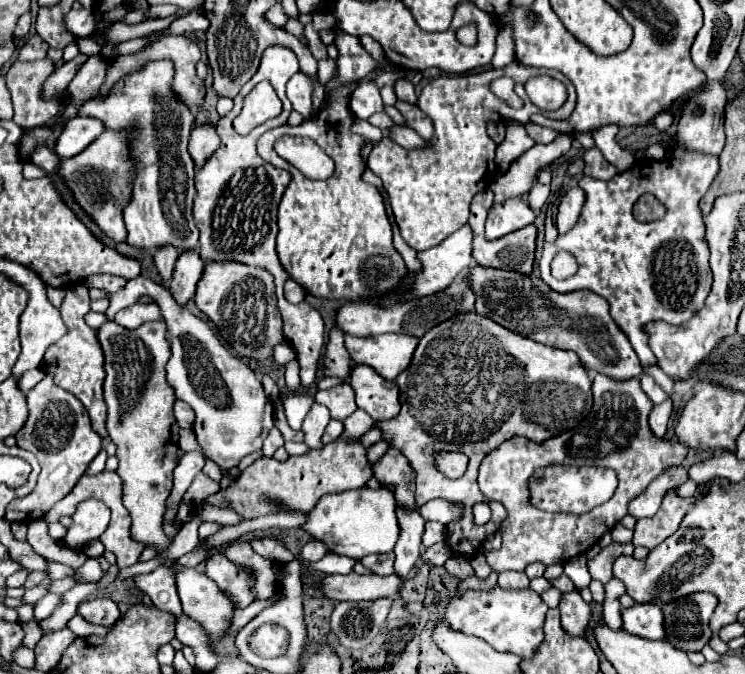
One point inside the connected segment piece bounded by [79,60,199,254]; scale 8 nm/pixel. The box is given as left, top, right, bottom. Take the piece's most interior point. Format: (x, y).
(159, 215)

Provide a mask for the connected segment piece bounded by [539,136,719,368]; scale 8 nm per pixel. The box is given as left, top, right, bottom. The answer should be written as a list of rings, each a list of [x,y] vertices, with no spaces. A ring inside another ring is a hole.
[[[677,136],[661,138],[661,146],[669,152],[665,160],[637,160],[629,170],[619,172],[607,182],[583,176],[579,188],[583,188],[587,200],[575,228],[559,236],[555,244],[545,244],[539,262],[543,282],[555,292],[591,290],[609,302],[611,318],[629,338],[643,368],[657,364],[649,348],[645,324],[651,320],[685,324],[703,308],[713,282],[699,200],[719,172],[719,158],[685,150],[675,140]],[[645,192],[655,194],[667,206],[665,218],[655,222],[637,222],[633,218],[631,208]],[[557,252],[569,252],[577,258],[579,270],[573,278],[557,280],[551,276],[549,266]]]

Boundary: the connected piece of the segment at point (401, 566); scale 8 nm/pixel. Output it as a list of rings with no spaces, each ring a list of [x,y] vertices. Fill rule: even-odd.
[[[397,508],[399,512],[399,526],[401,536],[395,546],[395,574],[401,576],[401,580],[407,580],[411,572],[417,566],[417,560],[421,558],[423,550],[423,524],[425,520],[415,512],[405,512],[403,508]]]

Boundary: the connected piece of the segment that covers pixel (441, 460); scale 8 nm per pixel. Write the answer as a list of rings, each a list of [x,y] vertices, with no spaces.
[[[437,452],[435,468],[447,478],[459,478],[467,470],[467,456],[463,452]]]

